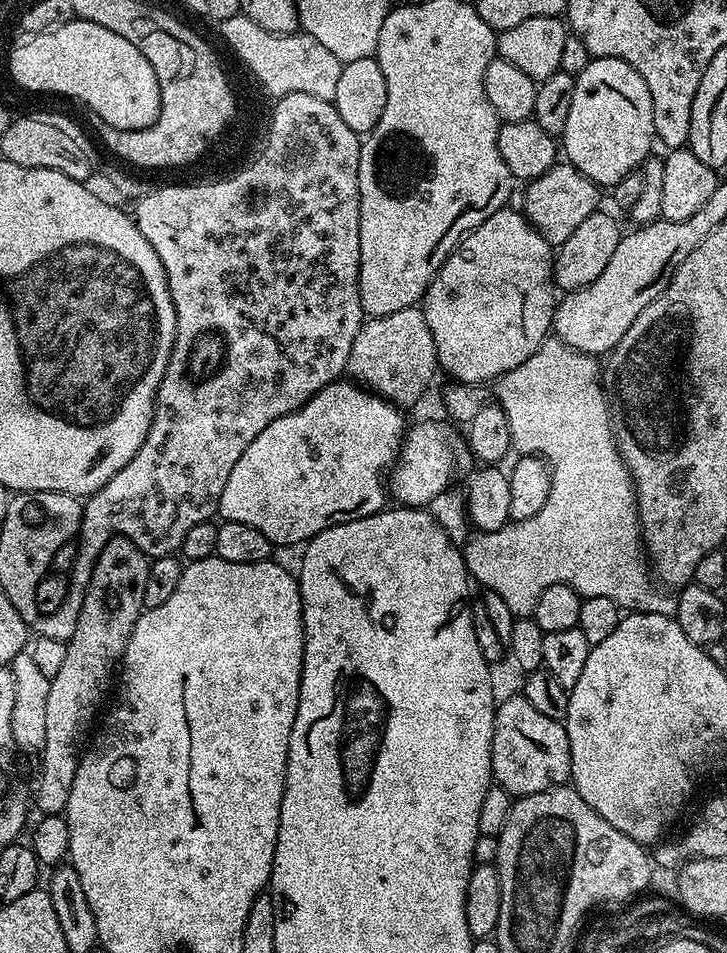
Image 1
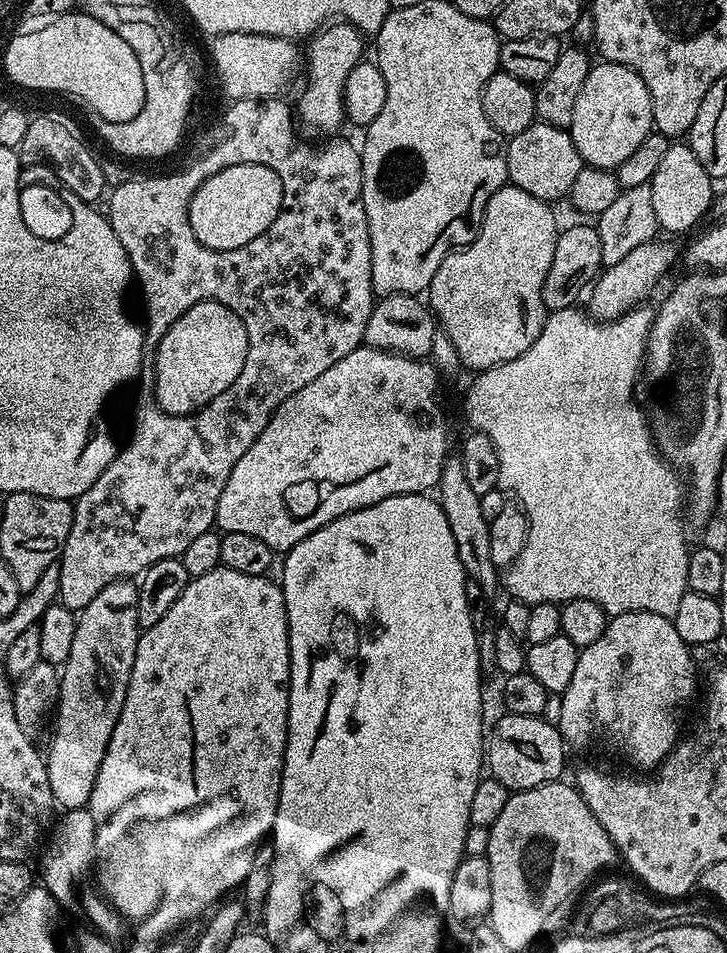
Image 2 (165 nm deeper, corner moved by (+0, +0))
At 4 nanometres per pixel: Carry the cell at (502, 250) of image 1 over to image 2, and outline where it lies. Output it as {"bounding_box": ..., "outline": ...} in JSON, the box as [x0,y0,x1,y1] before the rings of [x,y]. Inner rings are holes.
{"bounding_box":[426,186,558,370],"outline":[[[511,186],[500,188],[490,198],[490,202],[484,211],[484,216],[480,220],[480,227],[476,229],[475,238],[469,244],[449,251],[448,257],[442,262],[442,266],[438,266],[438,270],[434,274],[430,286],[426,289],[426,303],[437,325],[449,336],[454,350],[457,351],[461,365],[465,369],[483,370],[498,366],[502,362],[510,362],[510,358],[518,358],[518,354],[530,350],[534,338],[538,338],[546,315],[546,309],[542,302],[542,282],[546,282],[546,270],[550,270],[550,262],[554,259],[554,246],[556,245],[556,237],[558,235],[556,216],[552,213],[552,208],[553,205],[549,201],[534,198],[534,194],[526,194],[526,190],[522,190],[521,188]]]}

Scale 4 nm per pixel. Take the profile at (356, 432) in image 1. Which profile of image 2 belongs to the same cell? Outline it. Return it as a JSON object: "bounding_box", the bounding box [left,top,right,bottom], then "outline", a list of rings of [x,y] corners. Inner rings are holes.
{"bounding_box":[215,346,450,554],"outline":[[[367,346],[354,349],[350,354],[346,354],[346,358],[338,358],[338,362],[334,362],[334,366],[330,366],[330,370],[318,374],[318,378],[314,378],[314,382],[302,386],[302,390],[290,394],[290,398],[281,402],[272,417],[268,419],[268,425],[264,427],[262,434],[258,434],[258,438],[249,446],[246,454],[242,454],[242,458],[238,458],[238,462],[230,470],[230,478],[226,478],[222,498],[218,498],[215,527],[221,533],[251,534],[253,538],[266,542],[266,546],[270,546],[273,553],[284,554],[289,548],[302,542],[302,538],[314,534],[314,530],[334,522],[334,518],[338,518],[342,514],[365,508],[374,502],[382,502],[382,498],[405,496],[408,492],[424,494],[435,489],[442,474],[444,461],[450,455],[448,420],[444,417],[443,406],[440,405],[440,382],[442,382],[440,372],[433,363],[424,358],[402,356],[398,352],[384,352],[380,348]]]}

